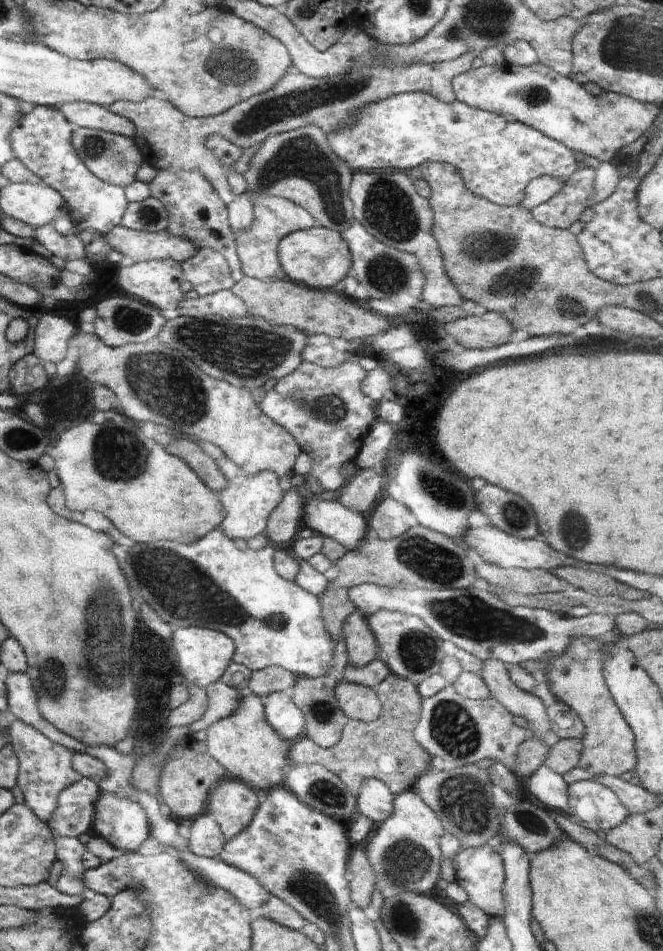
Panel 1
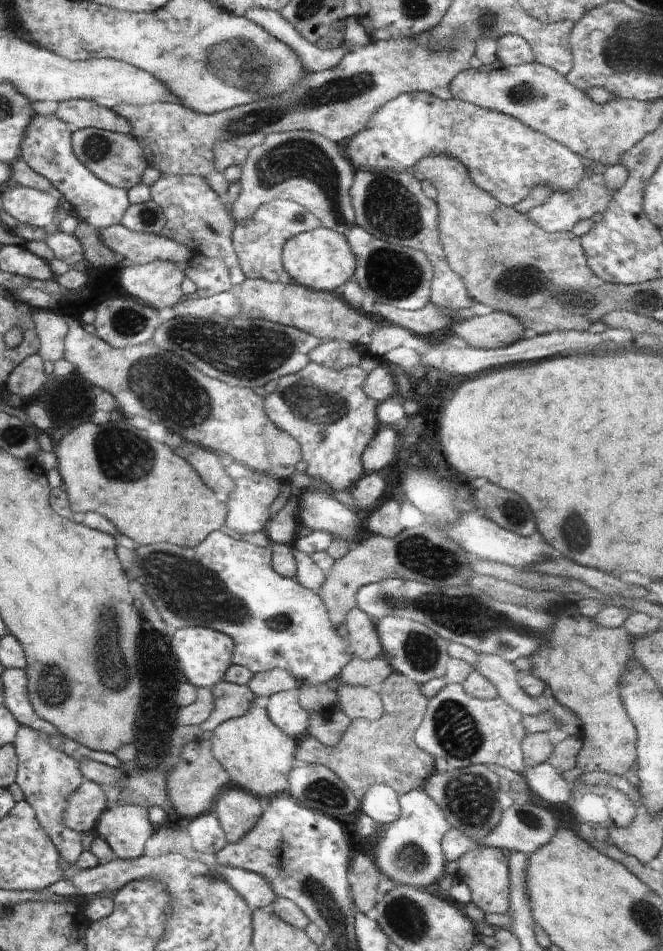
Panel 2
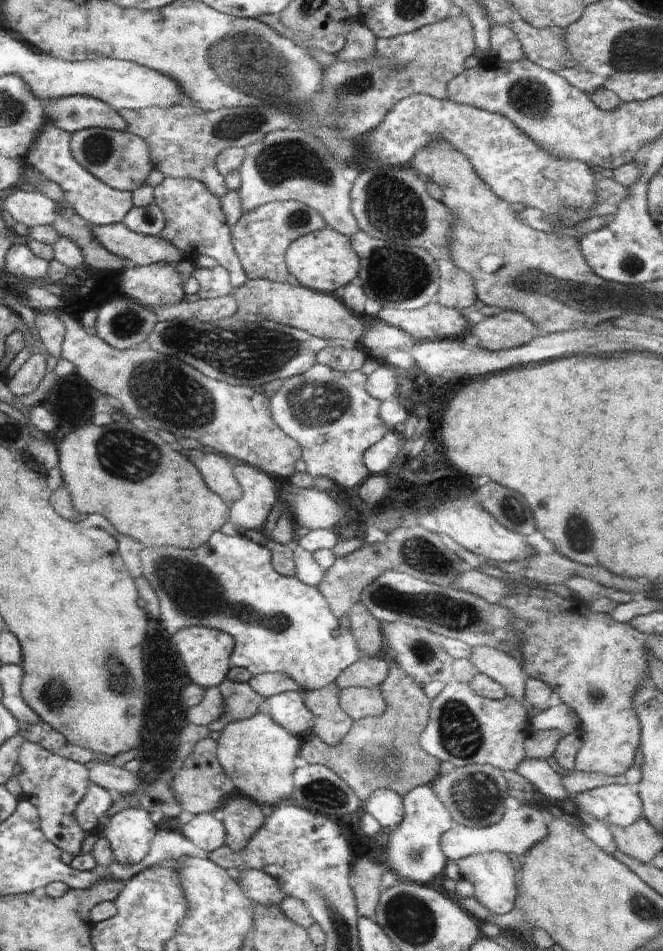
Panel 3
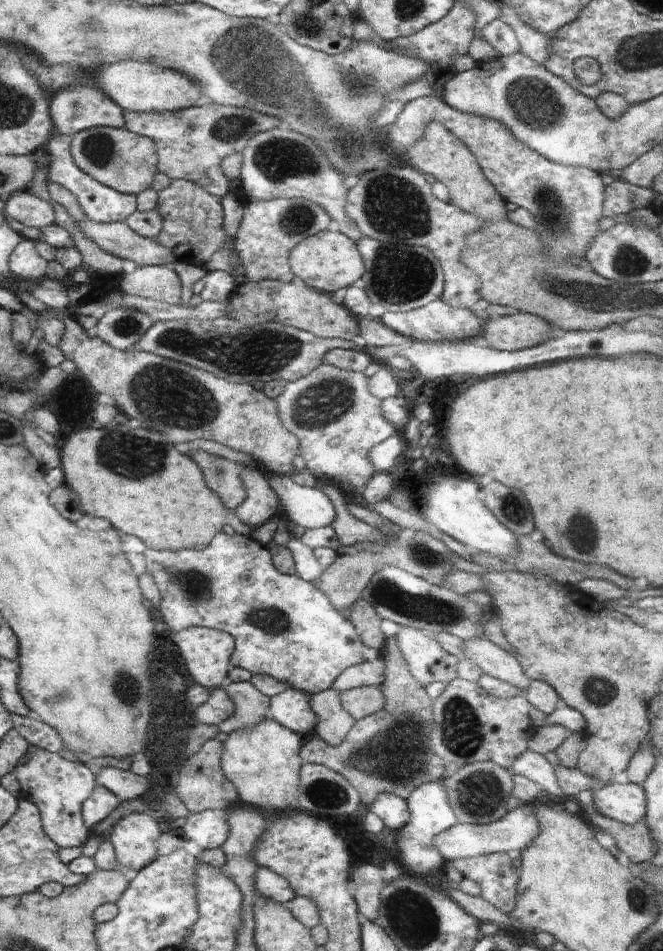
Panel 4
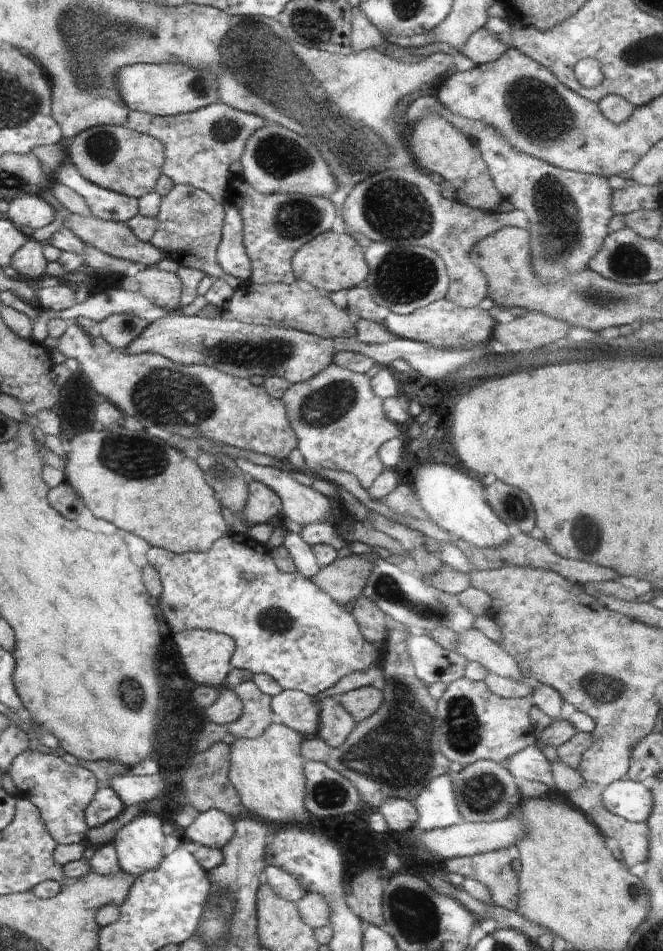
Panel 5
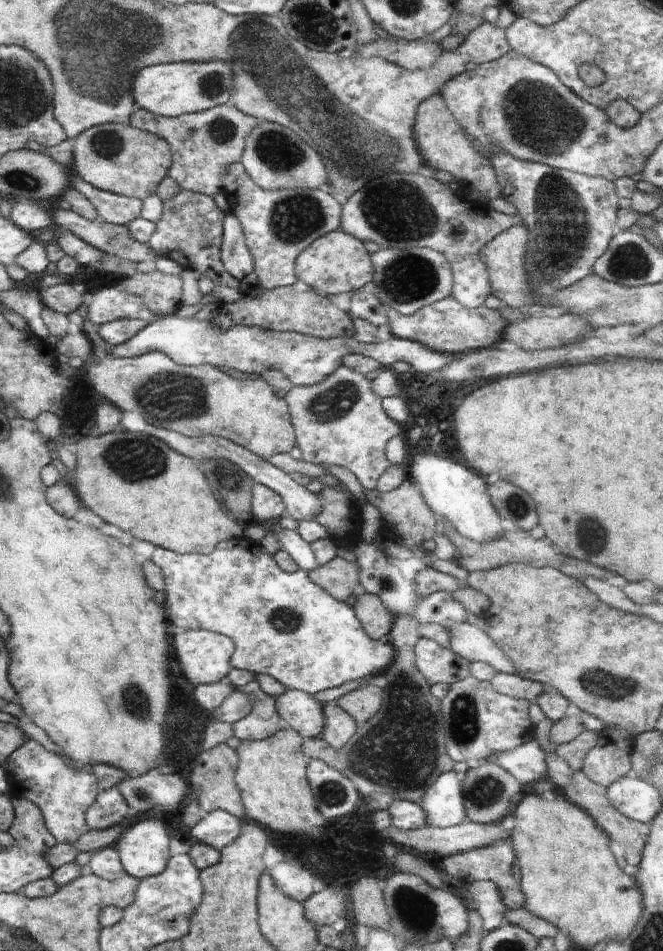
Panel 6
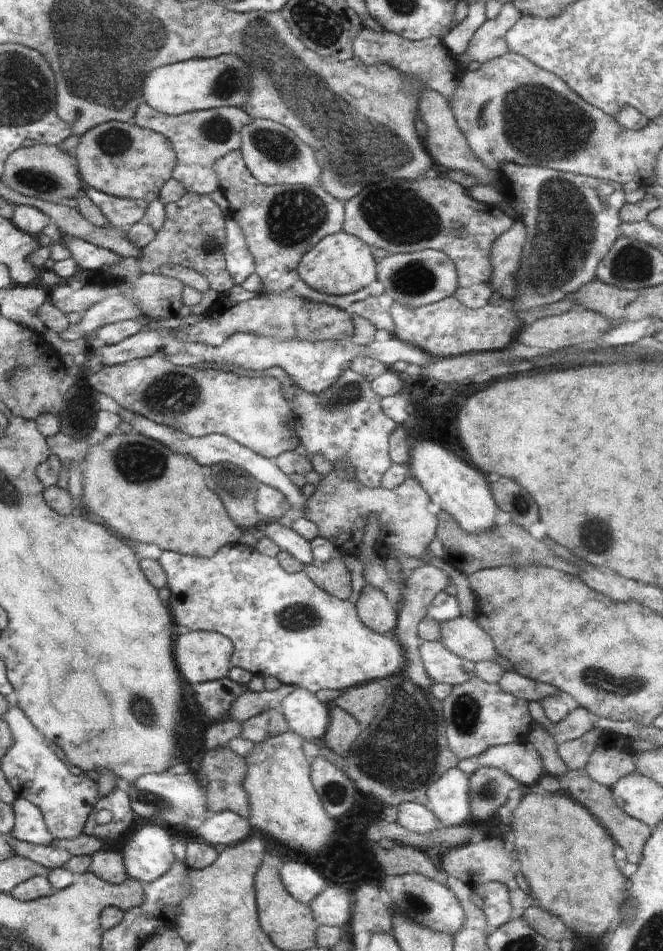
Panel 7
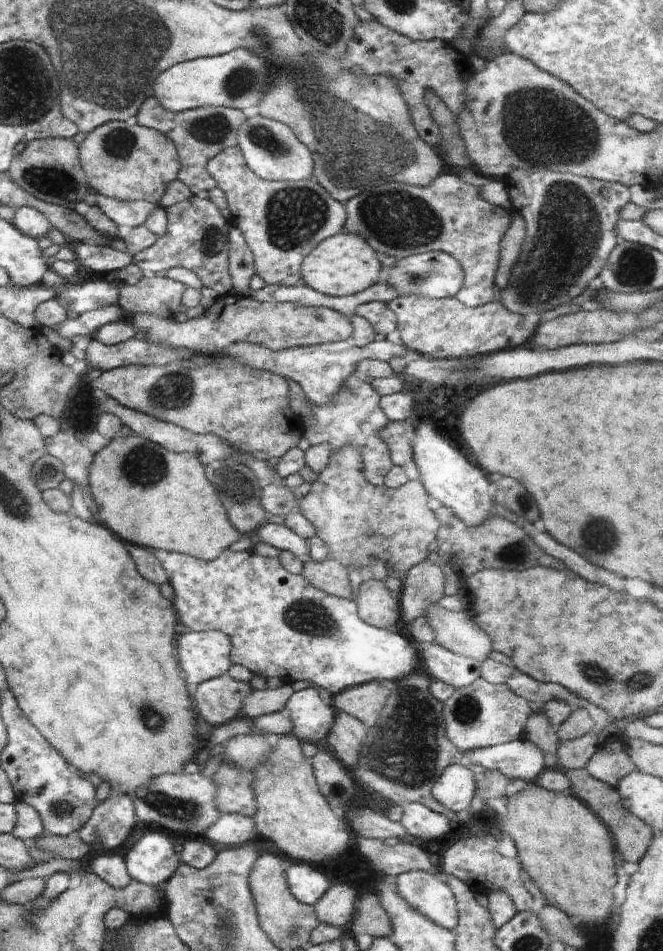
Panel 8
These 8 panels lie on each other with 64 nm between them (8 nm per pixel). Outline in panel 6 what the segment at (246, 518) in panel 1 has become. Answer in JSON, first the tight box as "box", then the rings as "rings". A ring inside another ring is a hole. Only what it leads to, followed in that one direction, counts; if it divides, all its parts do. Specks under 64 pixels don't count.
{"box":[251,483,285,526],"rings":[[[255,483],[251,489],[251,516],[254,522],[269,526],[285,509],[281,497],[262,484]]]}

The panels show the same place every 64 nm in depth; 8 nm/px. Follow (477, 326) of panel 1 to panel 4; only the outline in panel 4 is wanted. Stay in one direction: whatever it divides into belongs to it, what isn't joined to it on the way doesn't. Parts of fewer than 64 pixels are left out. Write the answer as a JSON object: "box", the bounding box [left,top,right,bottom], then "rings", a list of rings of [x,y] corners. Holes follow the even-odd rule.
{"box":[481,311,559,352],"rings":[[[520,311],[500,320],[489,319],[482,326],[481,336],[492,348],[514,352],[538,346],[559,333],[556,326],[539,316]]]}

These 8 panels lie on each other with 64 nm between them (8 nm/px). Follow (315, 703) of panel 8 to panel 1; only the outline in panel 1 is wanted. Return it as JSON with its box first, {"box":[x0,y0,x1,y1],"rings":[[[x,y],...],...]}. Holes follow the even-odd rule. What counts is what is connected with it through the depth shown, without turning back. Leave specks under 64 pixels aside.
{"box":[263,693,306,743],"rings":[[[291,693],[267,694],[263,706],[266,722],[282,740],[291,743],[304,736],[306,720],[300,708],[292,702]]]}

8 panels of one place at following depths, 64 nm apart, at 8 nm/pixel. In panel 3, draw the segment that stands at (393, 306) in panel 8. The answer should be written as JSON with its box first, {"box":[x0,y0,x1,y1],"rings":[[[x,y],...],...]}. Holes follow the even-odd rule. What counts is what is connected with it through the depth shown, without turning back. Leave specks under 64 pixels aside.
{"box":[376,300,472,341],"rings":[[[438,300],[430,301],[428,304],[414,310],[382,307],[376,317],[380,321],[384,321],[390,324],[390,326],[394,326],[394,328],[399,328],[402,332],[406,332],[410,338],[416,341],[464,338],[470,333],[470,326],[472,326],[472,322],[470,322],[460,310],[442,306]]]}

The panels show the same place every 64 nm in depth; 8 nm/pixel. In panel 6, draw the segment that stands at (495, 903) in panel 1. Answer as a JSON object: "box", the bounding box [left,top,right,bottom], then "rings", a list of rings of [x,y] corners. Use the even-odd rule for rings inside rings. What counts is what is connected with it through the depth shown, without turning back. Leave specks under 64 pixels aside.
{"box":[444,840,524,909],"rings":[[[509,840],[498,842],[488,847],[478,847],[444,858],[444,869],[448,876],[460,878],[466,884],[470,881],[492,882],[500,892],[502,903],[506,909],[522,909],[524,898],[521,892],[521,884],[513,878],[513,865],[517,857],[513,850],[513,845]]]}

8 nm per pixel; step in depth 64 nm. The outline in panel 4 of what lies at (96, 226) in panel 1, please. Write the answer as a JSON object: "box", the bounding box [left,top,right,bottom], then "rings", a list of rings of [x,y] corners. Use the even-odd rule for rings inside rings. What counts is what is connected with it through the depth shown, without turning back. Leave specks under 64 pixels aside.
{"box":[41,132,137,222],"rings":[[[54,132],[50,136],[50,142],[46,142],[46,146],[41,148],[46,158],[46,168],[48,168],[48,180],[52,183],[62,185],[68,192],[72,192],[72,196],[78,200],[82,212],[87,218],[96,222],[118,222],[125,221],[132,212],[136,212],[137,198],[136,195],[124,194],[121,191],[112,190],[110,187],[104,186],[101,182],[96,182],[94,178],[90,178],[89,174],[80,170],[69,151],[71,137],[64,136],[59,132]]]}

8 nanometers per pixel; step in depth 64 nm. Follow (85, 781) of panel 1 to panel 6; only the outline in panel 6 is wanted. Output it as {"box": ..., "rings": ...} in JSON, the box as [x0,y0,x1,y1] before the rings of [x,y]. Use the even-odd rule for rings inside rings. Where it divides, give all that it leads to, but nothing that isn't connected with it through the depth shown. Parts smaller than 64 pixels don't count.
{"box":[85,787,136,831],"rings":[[[113,787],[97,795],[86,812],[85,820],[89,831],[98,831],[130,821],[132,815],[136,815],[136,810],[130,809],[118,788]]]}

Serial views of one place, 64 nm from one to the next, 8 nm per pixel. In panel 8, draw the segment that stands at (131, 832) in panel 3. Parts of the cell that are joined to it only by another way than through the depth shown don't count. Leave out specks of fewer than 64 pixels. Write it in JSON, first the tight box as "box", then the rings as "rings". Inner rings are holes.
{"box":[125,830,180,885],"rings":[[[150,830],[138,842],[128,846],[125,864],[131,879],[144,885],[164,885],[180,866],[173,845],[176,839]]]}

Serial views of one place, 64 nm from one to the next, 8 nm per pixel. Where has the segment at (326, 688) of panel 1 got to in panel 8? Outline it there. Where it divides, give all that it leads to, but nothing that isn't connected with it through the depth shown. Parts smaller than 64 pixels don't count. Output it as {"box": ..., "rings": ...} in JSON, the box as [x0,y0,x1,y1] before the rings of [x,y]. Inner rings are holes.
{"box":[326,710,366,768],"rings":[[[336,710],[334,724],[326,738],[330,748],[334,750],[336,759],[347,768],[356,766],[356,752],[360,750],[362,736],[366,728],[360,720],[351,714]]]}

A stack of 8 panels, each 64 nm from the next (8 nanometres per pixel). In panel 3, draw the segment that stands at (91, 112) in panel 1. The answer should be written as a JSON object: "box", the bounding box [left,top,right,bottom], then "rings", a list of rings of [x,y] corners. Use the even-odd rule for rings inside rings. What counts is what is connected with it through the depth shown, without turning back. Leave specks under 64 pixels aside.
{"box":[50,95,127,133],"rings":[[[72,95],[58,98],[50,119],[60,130],[71,133],[90,127],[127,130],[127,124],[119,111],[92,96]]]}

